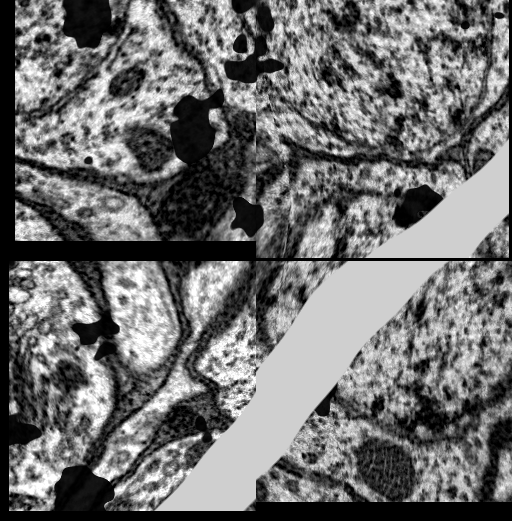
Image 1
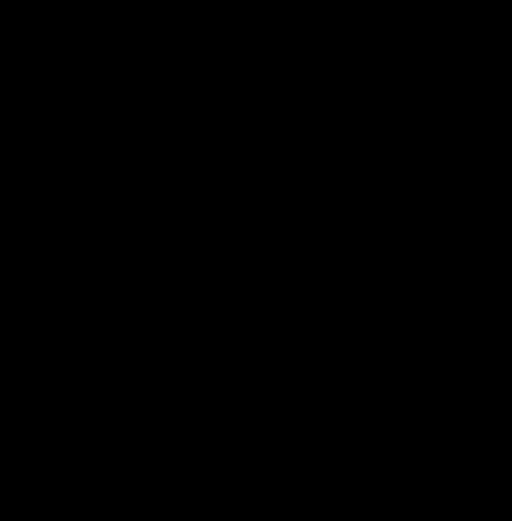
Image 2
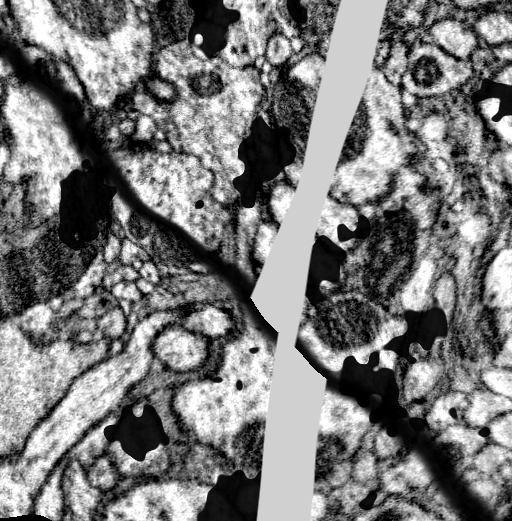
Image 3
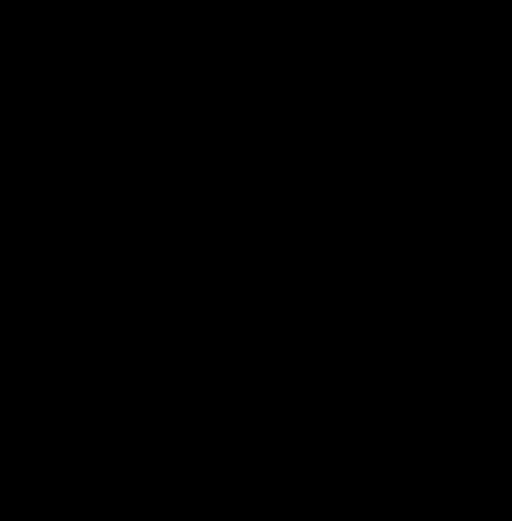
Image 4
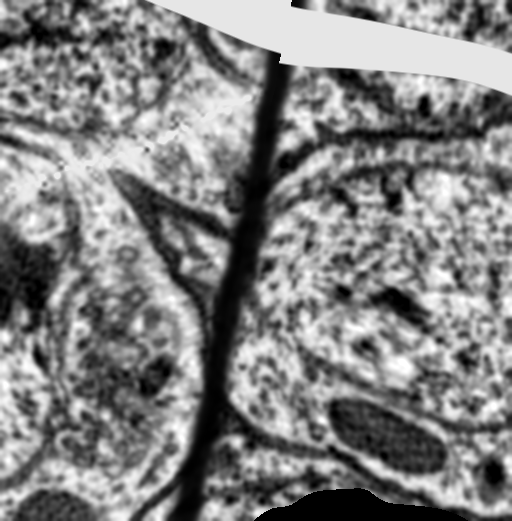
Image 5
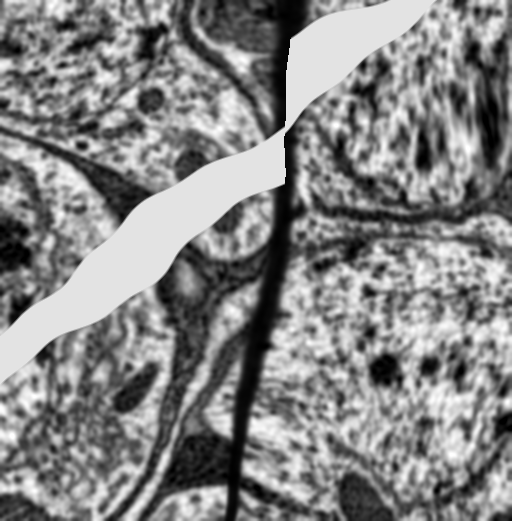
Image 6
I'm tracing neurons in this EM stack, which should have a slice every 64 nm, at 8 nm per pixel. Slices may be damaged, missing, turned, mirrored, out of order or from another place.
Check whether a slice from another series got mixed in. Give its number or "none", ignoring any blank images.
3

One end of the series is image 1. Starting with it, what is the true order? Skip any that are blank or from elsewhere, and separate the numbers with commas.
1, 5, 6

